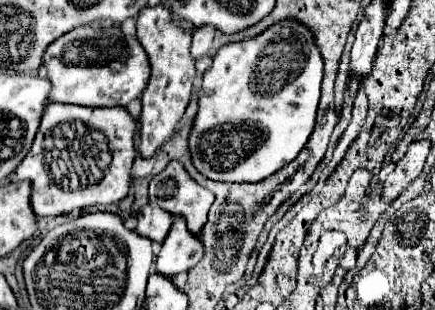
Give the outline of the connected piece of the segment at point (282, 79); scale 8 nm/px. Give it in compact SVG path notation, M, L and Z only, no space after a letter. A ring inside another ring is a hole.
M297 21L277 23L255 39L221 47L213 57L211 69L203 75L199 109L189 135L189 151L195 169L211 181L259 183L291 163L313 133L321 79L323 59L315 39L311 31Z

